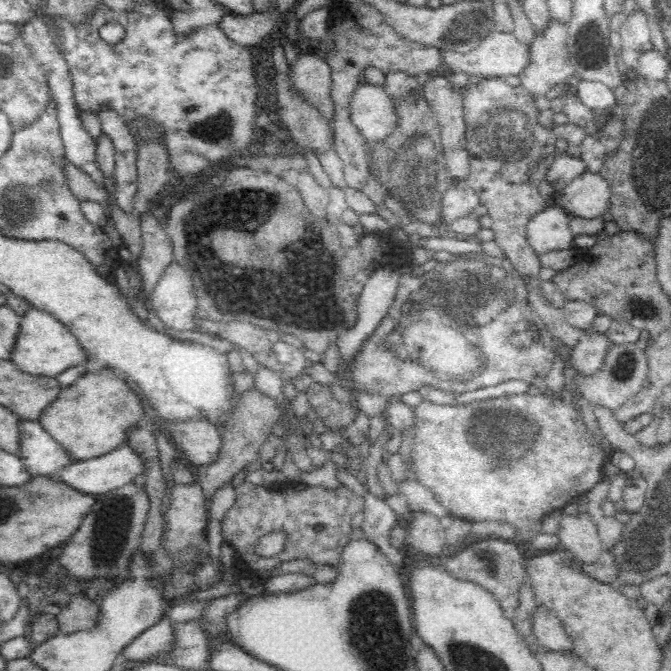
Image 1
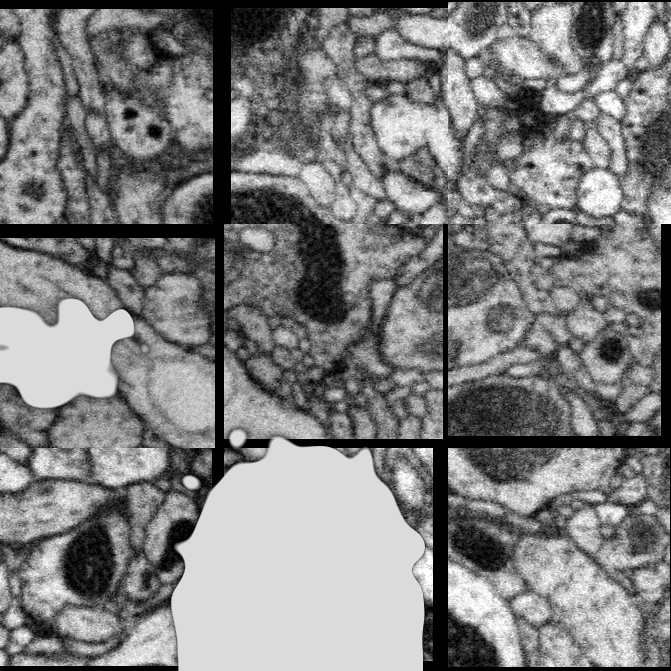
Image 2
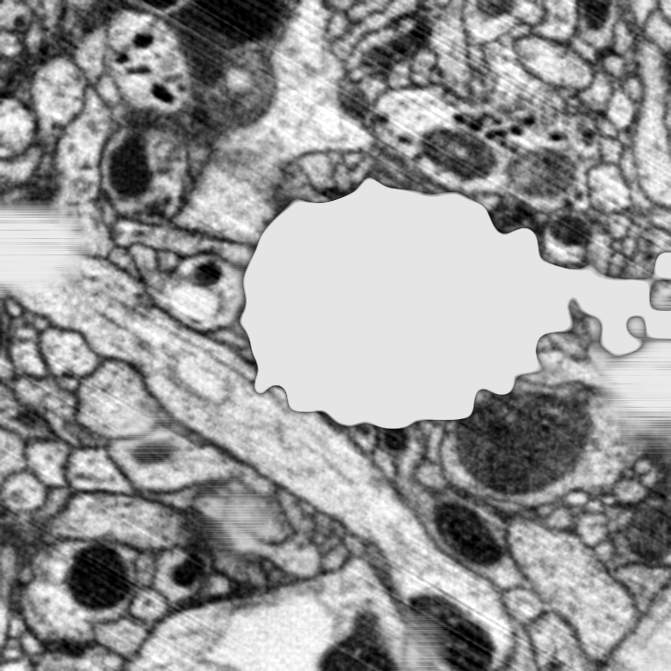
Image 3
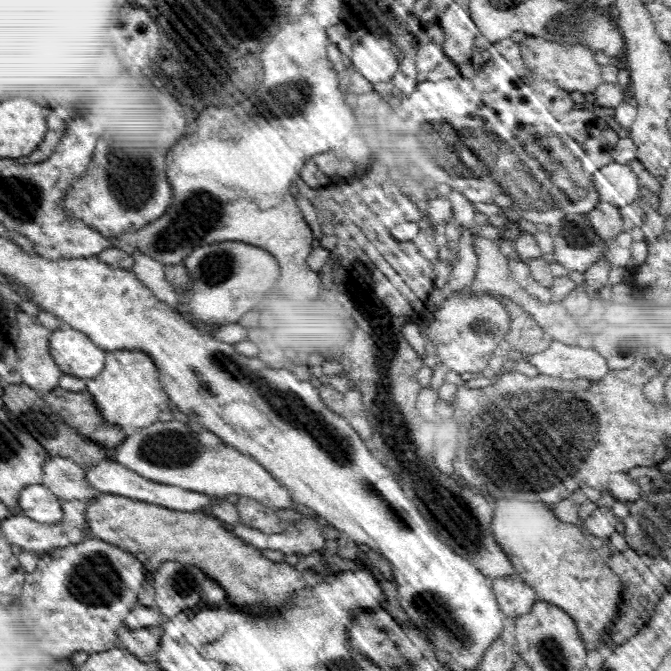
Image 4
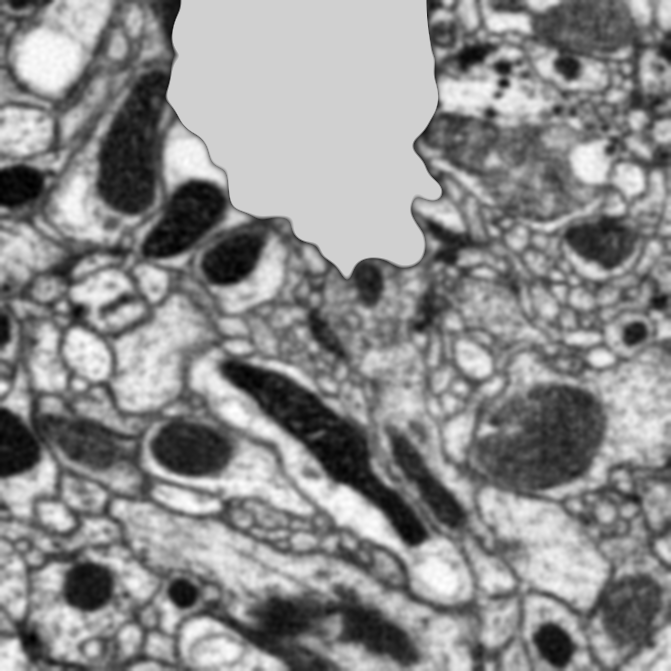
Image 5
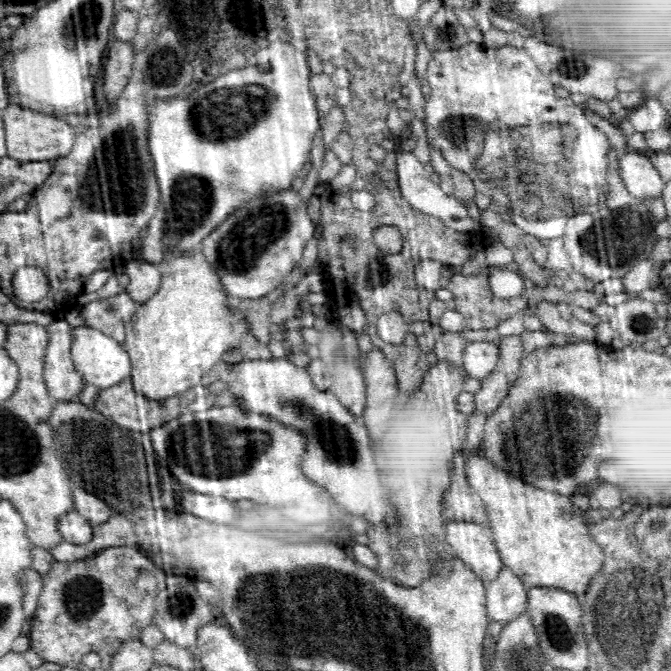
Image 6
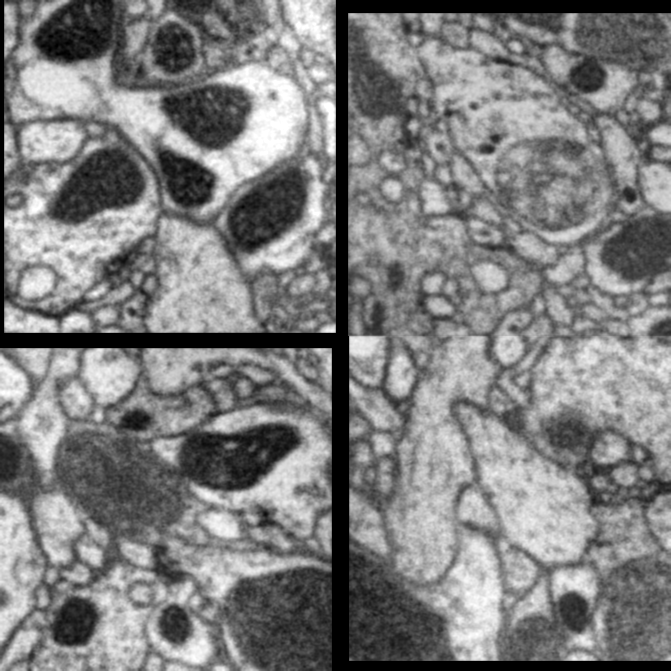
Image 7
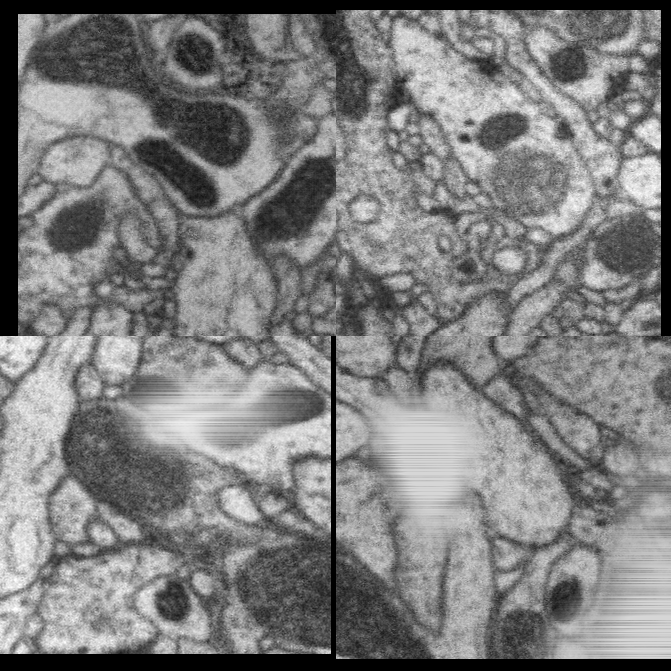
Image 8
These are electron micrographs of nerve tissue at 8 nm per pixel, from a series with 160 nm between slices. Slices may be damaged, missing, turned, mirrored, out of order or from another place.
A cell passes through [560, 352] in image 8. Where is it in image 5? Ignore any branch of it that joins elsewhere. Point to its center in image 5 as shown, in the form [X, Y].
[553, 436]

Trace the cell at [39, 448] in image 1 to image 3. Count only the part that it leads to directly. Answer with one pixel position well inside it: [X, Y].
[86, 470]

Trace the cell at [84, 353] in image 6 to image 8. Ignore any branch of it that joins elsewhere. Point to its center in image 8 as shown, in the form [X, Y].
[119, 347]

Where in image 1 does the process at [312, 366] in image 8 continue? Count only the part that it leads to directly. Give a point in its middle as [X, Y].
[90, 419]

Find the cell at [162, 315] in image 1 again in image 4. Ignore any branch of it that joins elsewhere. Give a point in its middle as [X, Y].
[227, 280]

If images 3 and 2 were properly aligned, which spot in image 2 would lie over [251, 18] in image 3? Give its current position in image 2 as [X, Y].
[258, 26]

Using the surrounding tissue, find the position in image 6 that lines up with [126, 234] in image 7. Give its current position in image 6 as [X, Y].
[123, 237]

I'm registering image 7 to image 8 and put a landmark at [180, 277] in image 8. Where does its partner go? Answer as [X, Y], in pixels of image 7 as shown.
[166, 260]

